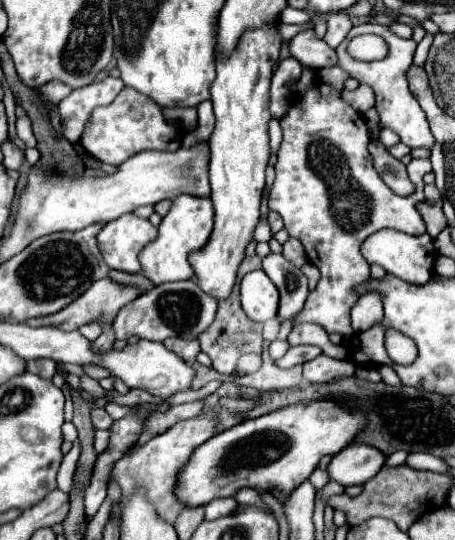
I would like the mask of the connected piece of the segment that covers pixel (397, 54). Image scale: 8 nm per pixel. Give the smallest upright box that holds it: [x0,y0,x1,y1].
[337,24,433,148]

